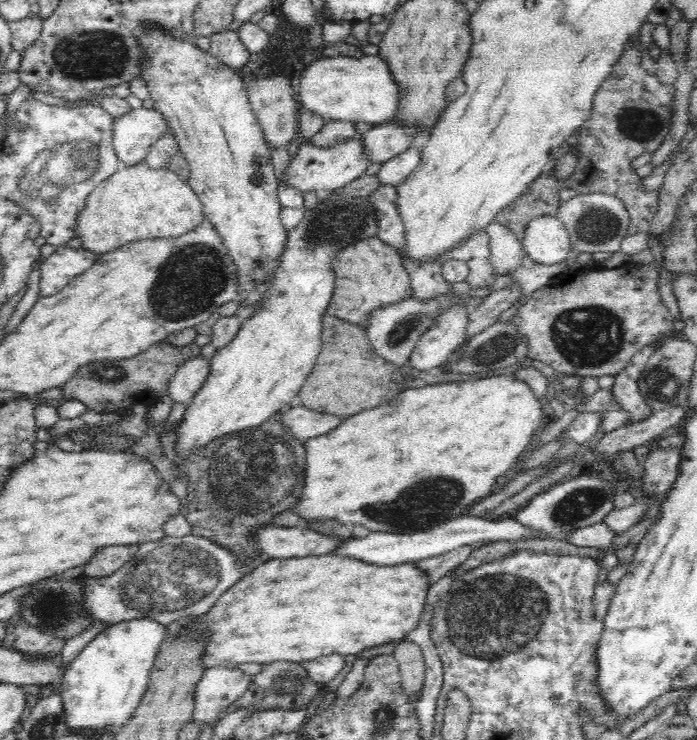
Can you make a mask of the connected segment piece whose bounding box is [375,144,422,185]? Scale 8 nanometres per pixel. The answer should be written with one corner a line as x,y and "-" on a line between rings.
420,144
408,148
405,152
382,163
382,167
375,174
382,185
398,184
403,181
417,164
420,164

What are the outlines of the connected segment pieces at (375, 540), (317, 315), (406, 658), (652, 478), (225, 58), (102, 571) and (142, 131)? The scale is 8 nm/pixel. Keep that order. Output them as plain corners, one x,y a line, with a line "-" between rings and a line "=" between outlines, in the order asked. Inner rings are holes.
459,515
452,520
436,526
426,532
417,533
389,533
389,532
369,532
366,538
346,539
340,548
331,555
336,557
350,557
364,561
368,564
378,564
380,566
396,566
396,564
416,563
417,561
433,558
451,552
456,548
465,545
472,545
474,542
489,543
492,541
532,541
535,539
548,539
544,532
532,531
524,524
521,524
514,516
507,515
497,520
487,520
474,516
=
328,191
336,200
329,200
325,193
314,208
305,210
304,218
294,230
287,230
286,248
280,256
273,282
262,298
253,316
241,324
240,330
228,346
217,349
211,359
210,372
203,387
191,398
192,402
185,410
177,426
175,454
180,458
190,458
198,448
204,448
212,440
250,427
268,422
282,408
295,403
296,396
314,368
322,346
322,319
330,304
333,288
336,287
336,274
331,269
332,257
348,244
376,237
378,232
375,208
366,197
352,198
345,194
=
412,641
398,642
392,653
399,664
401,689
407,696
417,696
425,683
425,658
422,649
=
655,448
645,458
642,476
643,495
660,495
667,493
676,477
680,476
679,462
681,448
=
225,29
210,37
209,54
234,71
248,65
250,56
239,38
239,32
=
104,546
96,556
86,564
82,575
91,577
107,577
114,574
121,566
132,560
138,552
139,546
=
139,107
114,120
113,146
118,160
136,165
143,161
149,149
171,133
168,121
156,107

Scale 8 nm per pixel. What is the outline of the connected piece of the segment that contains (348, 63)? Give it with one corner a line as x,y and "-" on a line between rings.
319,56
302,70
300,88
295,91
300,110
309,110
328,121
364,121
378,126
392,121
399,105
399,87
380,56

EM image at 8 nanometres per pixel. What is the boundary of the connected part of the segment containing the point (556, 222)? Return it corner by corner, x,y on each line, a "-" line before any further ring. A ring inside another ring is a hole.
544,215
533,218
527,225
522,244
528,257
546,265
567,258
572,246
564,221
556,215

